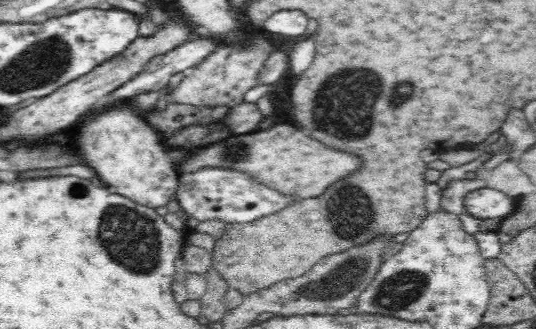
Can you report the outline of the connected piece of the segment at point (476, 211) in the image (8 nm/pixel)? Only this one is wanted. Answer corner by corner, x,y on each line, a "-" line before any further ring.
481,188
468,191
462,197
464,215
468,215
479,222
508,216
515,207
513,198
494,189

